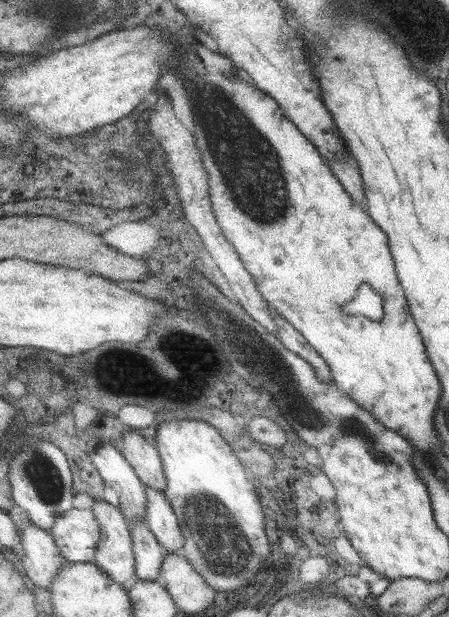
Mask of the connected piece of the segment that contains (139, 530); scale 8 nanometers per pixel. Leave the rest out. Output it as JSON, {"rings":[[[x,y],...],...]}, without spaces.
{"rings":[[[139,517],[135,521],[129,521],[129,524],[135,541],[136,578],[145,579],[146,581],[161,580],[161,571],[163,571],[168,553],[150,529],[146,519]]]}

